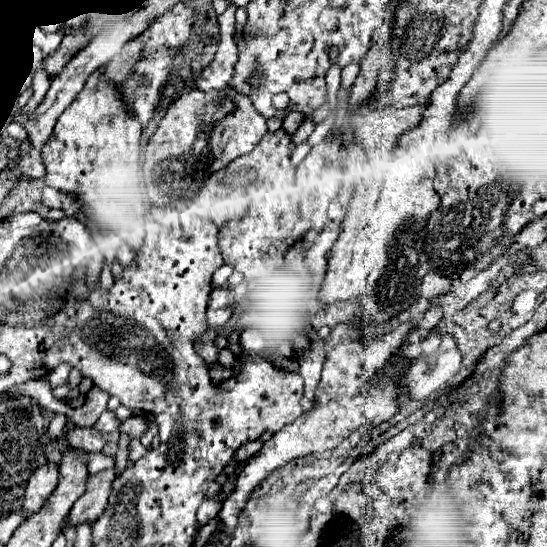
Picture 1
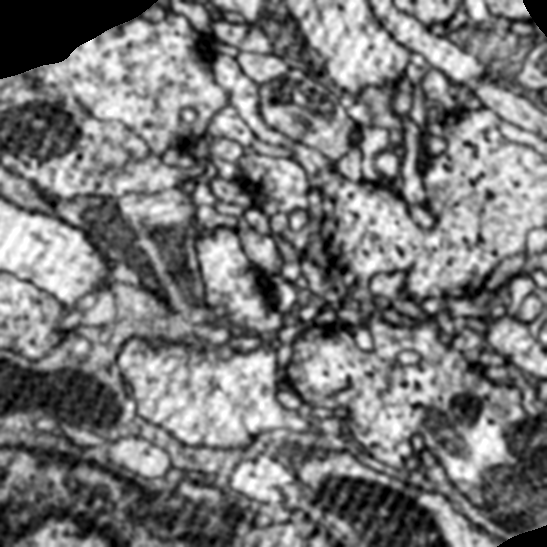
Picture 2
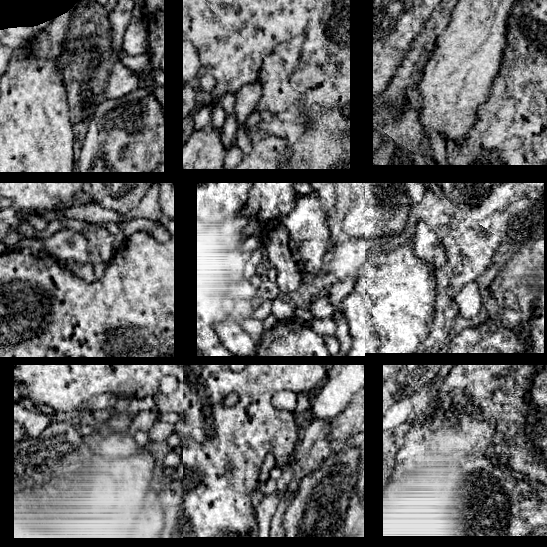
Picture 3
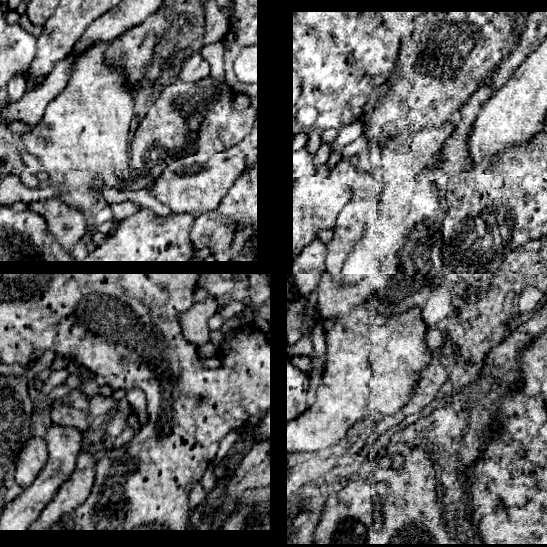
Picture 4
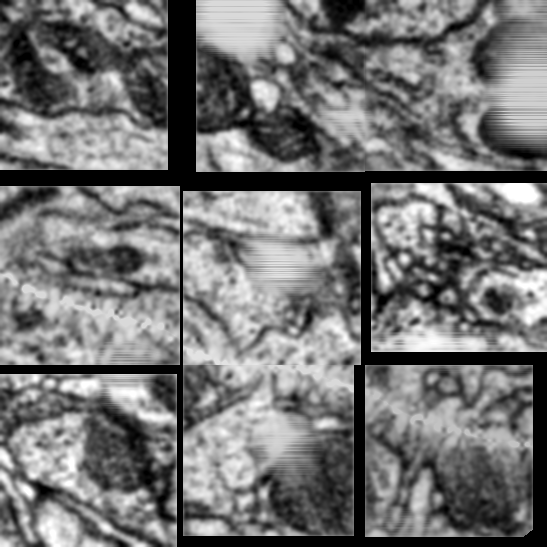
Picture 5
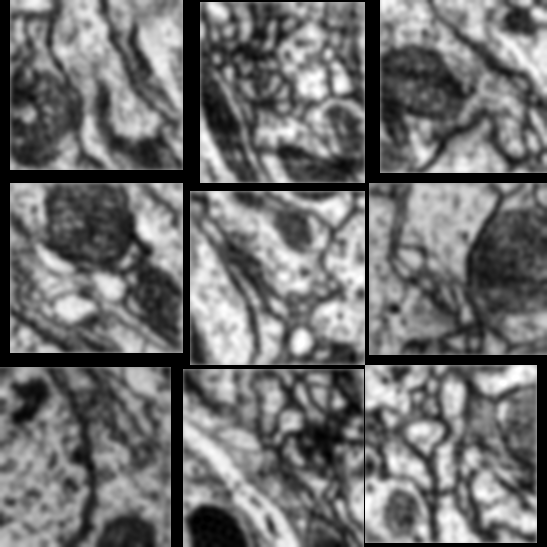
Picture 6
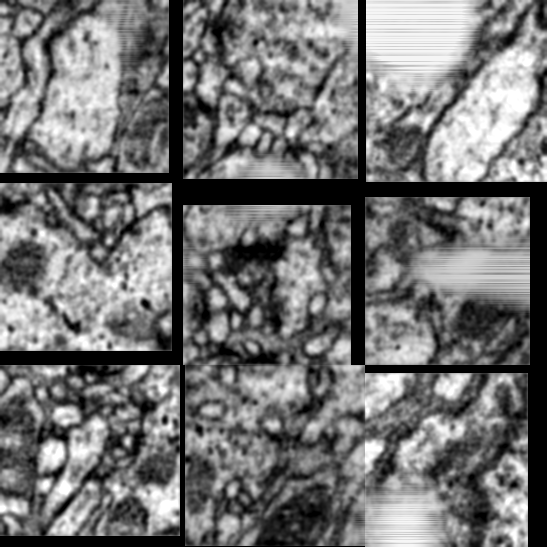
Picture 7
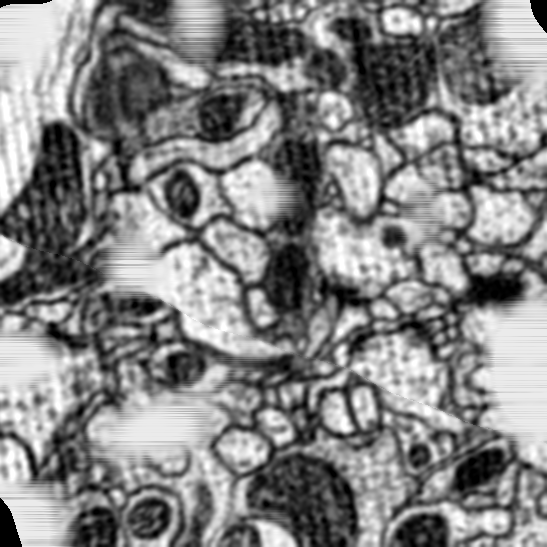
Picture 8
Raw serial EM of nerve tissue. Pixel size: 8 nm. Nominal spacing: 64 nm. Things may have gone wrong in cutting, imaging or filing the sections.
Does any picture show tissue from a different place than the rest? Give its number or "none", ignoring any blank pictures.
8

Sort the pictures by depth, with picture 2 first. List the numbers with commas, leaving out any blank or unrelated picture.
2, 7, 3, 4, 1, 5, 6

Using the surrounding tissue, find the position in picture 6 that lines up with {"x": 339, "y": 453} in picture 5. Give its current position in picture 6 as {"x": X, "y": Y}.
{"x": 488, "y": 290}

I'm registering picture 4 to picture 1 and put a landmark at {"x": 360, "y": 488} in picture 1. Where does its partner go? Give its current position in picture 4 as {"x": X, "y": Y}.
{"x": 365, "y": 483}

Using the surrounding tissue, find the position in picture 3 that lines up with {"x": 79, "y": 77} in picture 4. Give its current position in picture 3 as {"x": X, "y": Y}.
{"x": 13, "y": 114}

